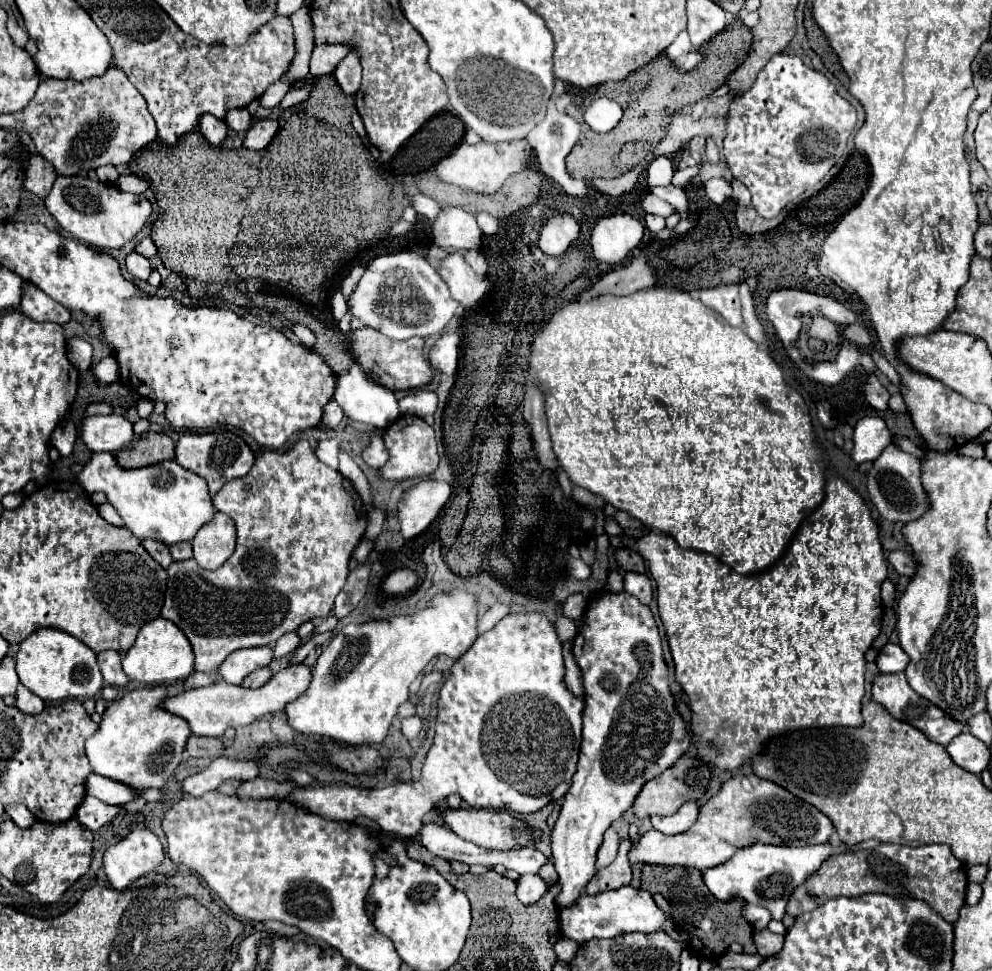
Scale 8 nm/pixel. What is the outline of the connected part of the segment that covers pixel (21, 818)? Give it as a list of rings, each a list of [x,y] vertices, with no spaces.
[[[9,804],[5,806],[5,814],[20,828],[28,828],[35,822],[35,816],[23,804]]]

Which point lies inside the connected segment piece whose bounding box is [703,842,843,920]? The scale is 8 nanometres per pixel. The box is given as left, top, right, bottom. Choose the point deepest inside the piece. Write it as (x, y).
(764, 875)

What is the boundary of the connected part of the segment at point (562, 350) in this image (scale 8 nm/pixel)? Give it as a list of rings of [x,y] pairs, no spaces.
[[[647,288],[647,290],[639,290],[635,294],[629,294],[629,296],[613,296],[613,294],[603,294],[603,296],[581,296],[573,302],[569,302],[567,306],[563,306],[561,310],[557,310],[551,320],[545,324],[543,330],[537,332],[535,336],[535,342],[533,342],[533,348],[531,348],[531,354],[529,354],[529,370],[531,370],[531,376],[533,376],[533,382],[535,386],[543,392],[545,396],[545,414],[547,414],[547,426],[549,426],[549,434],[551,434],[551,442],[553,442],[553,452],[557,454],[557,460],[561,464],[561,468],[567,472],[567,476],[571,478],[573,484],[589,490],[591,494],[595,496],[601,496],[607,504],[615,506],[617,510],[623,510],[623,512],[629,512],[631,516],[635,516],[637,520],[641,520],[645,526],[649,528],[657,528],[659,532],[665,532],[669,536],[673,536],[681,548],[689,548],[689,550],[701,550],[701,552],[707,552],[707,554],[713,554],[717,558],[721,558],[721,562],[725,562],[727,566],[731,566],[737,574],[749,574],[749,572],[759,572],[761,568],[767,568],[771,566],[773,562],[777,562],[777,558],[785,552],[785,548],[789,546],[797,526],[801,524],[801,520],[811,514],[815,510],[815,506],[821,504],[823,496],[825,496],[825,462],[823,462],[823,450],[821,448],[815,448],[815,442],[813,442],[813,428],[811,428],[811,418],[809,418],[809,410],[803,402],[803,398],[793,390],[789,388],[785,382],[783,382],[783,372],[781,368],[775,364],[775,360],[769,356],[769,352],[763,348],[759,348],[741,328],[733,328],[729,326],[715,310],[709,310],[701,300],[695,300],[689,292],[681,292],[677,288]]]

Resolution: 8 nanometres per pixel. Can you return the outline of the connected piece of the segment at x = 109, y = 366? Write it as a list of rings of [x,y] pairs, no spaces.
[[[109,356],[109,358],[101,360],[97,366],[93,366],[91,372],[93,372],[93,376],[95,376],[97,382],[111,384],[111,382],[117,380],[117,372],[119,372],[119,368],[117,368],[117,362]]]

